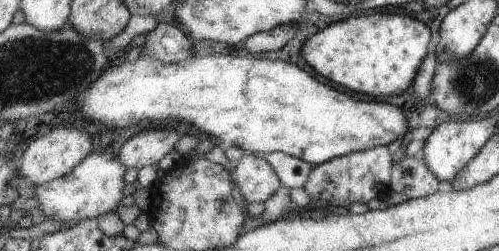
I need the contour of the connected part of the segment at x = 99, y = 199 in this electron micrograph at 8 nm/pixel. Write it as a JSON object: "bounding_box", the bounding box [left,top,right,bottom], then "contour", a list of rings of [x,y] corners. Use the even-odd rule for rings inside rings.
{"bounding_box":[33,154,125,223],"contour":[[[88,154],[72,172],[52,181],[36,185],[33,198],[37,198],[37,208],[45,216],[45,219],[63,221],[65,223],[78,223],[84,219],[96,219],[97,217],[115,212],[119,200],[121,200],[121,188],[123,188],[123,176],[125,166],[119,162],[113,154]]]}

